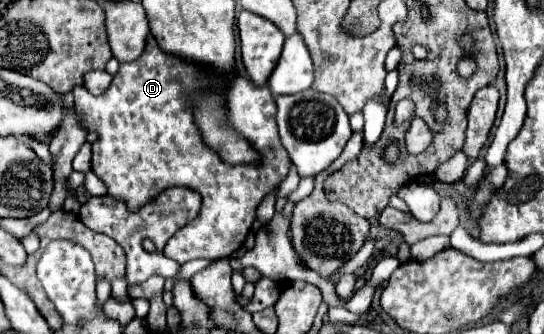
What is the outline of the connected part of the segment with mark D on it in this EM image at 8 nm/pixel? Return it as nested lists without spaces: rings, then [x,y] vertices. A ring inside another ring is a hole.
[[[150,38],[144,56],[140,56],[134,62],[120,64],[118,74],[114,76],[110,88],[104,94],[92,96],[88,90],[78,90],[78,88],[74,90],[74,104],[80,118],[84,120],[84,128],[100,136],[100,140],[92,144],[92,172],[108,186],[110,196],[126,200],[132,208],[136,208],[142,202],[148,202],[150,198],[166,190],[168,186],[188,186],[188,188],[196,188],[202,194],[200,214],[182,230],[178,230],[164,247],[164,255],[180,264],[194,258],[220,260],[230,256],[234,250],[238,250],[244,244],[252,228],[252,222],[256,220],[258,204],[266,194],[274,192],[280,186],[280,182],[288,176],[292,166],[288,152],[284,152],[284,146],[280,144],[280,138],[278,138],[276,102],[272,98],[270,88],[268,86],[258,88],[242,76],[236,76],[224,88],[228,120],[238,134],[242,134],[246,140],[252,142],[252,146],[262,154],[262,160],[256,168],[252,164],[226,166],[212,150],[208,150],[202,142],[202,136],[192,116],[192,94],[200,90],[204,84],[206,84],[206,78],[196,64],[184,62],[180,58],[174,58],[162,52],[156,40]]]

